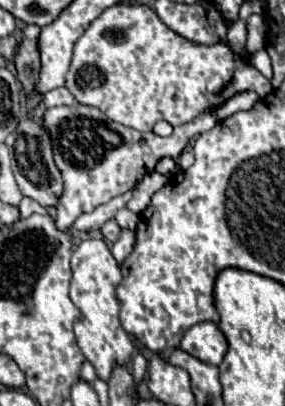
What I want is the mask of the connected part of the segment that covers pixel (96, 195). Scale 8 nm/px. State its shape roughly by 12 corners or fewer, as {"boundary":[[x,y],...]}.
{"boundary":[[93,106],[47,108],[63,176],[55,226],[175,160],[217,118],[169,138],[117,124]]}

